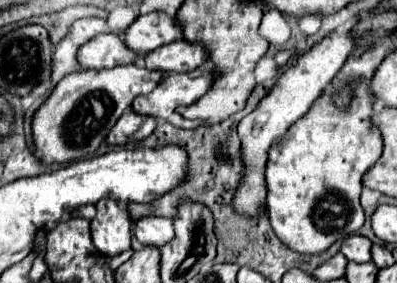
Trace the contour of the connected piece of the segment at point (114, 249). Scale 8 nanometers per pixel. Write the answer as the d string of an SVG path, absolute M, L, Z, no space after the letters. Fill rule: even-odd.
M115 200L95 204L97 216L91 220L93 246L105 258L117 256L131 248L131 218L129 212Z

